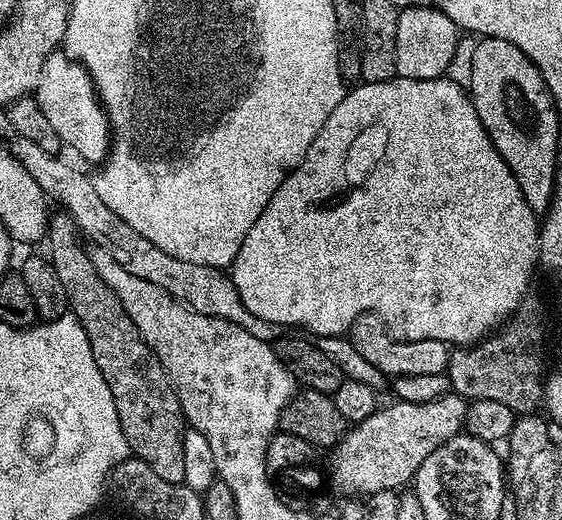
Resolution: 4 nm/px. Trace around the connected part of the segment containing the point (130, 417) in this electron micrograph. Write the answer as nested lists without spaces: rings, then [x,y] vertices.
[[[58,213],[51,217],[48,227],[48,243],[50,242],[48,257],[56,268],[56,276],[60,276],[60,284],[64,284],[69,309],[86,329],[92,356],[96,360],[96,368],[100,368],[114,397],[116,416],[120,416],[120,428],[126,437],[129,453],[144,460],[144,464],[148,464],[148,468],[152,468],[152,472],[156,472],[160,480],[184,482],[184,434],[188,426],[182,417],[180,400],[176,396],[174,385],[170,383],[170,377],[164,372],[152,348],[148,348],[148,344],[140,336],[136,324],[132,324],[132,316],[124,312],[124,304],[116,300],[116,292],[112,292],[112,288],[108,288],[108,284],[104,284],[104,280],[100,278],[96,264],[90,259],[90,250],[82,247],[83,239],[80,237],[78,226],[68,213]]]

